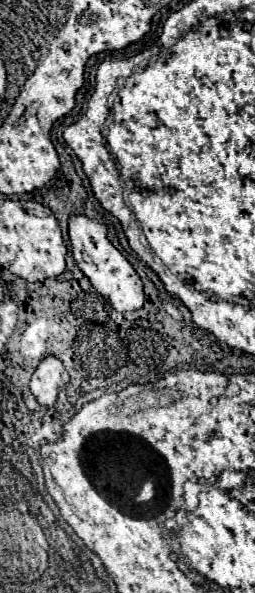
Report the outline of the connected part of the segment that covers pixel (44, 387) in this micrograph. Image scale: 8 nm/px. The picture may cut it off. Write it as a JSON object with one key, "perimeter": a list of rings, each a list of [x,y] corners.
{"perimeter":[[[45,356],[31,378],[31,392],[43,406],[53,406],[57,394],[65,388],[67,382],[69,374],[63,368],[63,362],[55,356]]]}

